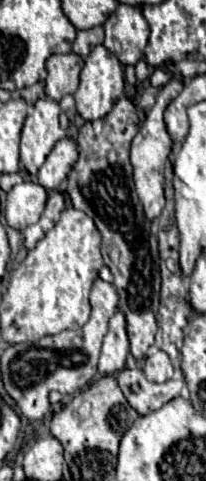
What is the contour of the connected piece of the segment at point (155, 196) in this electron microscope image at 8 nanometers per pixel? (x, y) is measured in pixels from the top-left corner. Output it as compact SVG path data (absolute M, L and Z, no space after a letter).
M171 79L157 95L157 101L155 105L149 109L145 121L141 123L141 129L139 133L135 135L133 143L131 143L131 165L133 165L133 181L135 181L135 187L137 187L137 195L139 195L139 201L143 203L143 209L145 209L145 217L149 221L153 221L161 209L165 207L165 197L163 197L163 165L171 153L171 145L173 145L173 139L171 135L167 133L167 127L165 127L165 121L163 121L163 111L165 107L169 105L171 99L175 99L183 89L183 81L179 79Z

